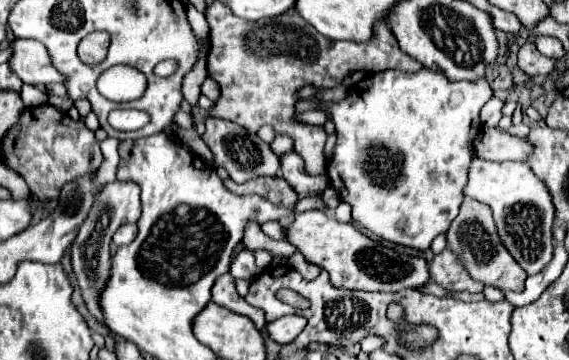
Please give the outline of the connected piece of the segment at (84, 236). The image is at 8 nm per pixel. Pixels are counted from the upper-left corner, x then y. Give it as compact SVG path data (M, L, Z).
M111 182L105 184L103 192L97 196L97 202L93 204L87 220L83 222L73 248L71 248L71 266L73 272L77 276L77 284L81 290L81 296L85 300L85 306L89 310L89 314L105 326L101 308L99 308L99 298L101 298L101 290L105 288L105 282L109 280L109 270L111 270L111 238L115 234L115 230L123 224L129 222L137 222L141 216L141 200L139 200L139 188L133 182Z

